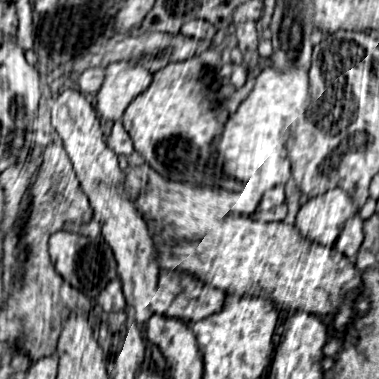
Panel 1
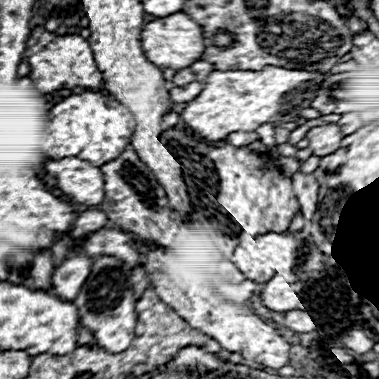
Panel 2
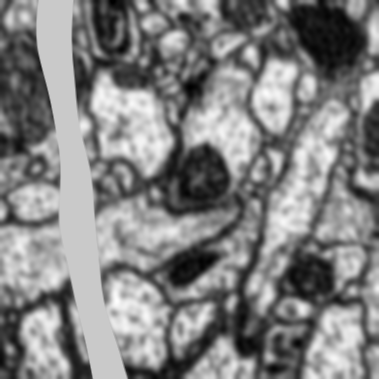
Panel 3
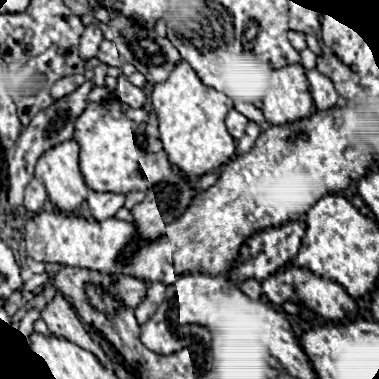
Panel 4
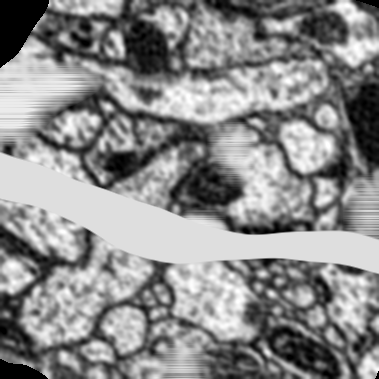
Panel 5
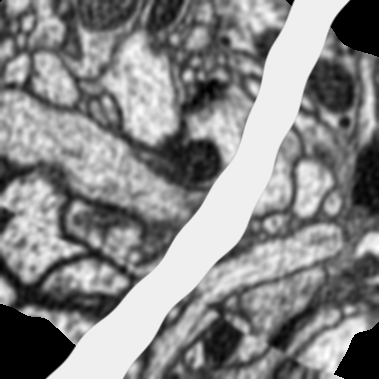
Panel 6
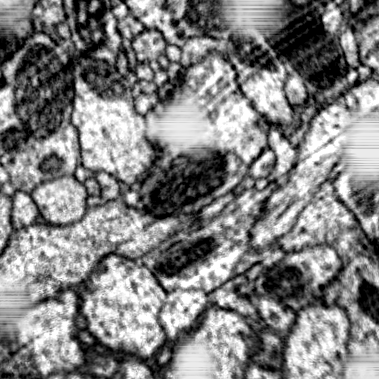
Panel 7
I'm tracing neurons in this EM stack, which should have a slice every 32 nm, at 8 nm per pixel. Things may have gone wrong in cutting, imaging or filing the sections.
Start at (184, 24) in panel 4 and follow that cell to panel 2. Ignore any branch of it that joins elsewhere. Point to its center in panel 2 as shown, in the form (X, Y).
(276, 26)

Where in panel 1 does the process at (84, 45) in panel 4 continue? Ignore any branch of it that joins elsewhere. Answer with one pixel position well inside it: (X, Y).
(252, 10)

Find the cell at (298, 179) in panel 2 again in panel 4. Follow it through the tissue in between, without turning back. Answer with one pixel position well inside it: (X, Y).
(66, 84)

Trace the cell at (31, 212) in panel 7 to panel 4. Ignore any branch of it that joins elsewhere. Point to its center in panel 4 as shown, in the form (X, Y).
(324, 96)

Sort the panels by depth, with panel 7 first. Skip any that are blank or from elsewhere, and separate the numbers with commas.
7, 2, 3, 5, 6, 1, 4

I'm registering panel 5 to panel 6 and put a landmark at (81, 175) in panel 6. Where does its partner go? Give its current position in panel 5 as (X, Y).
(101, 248)

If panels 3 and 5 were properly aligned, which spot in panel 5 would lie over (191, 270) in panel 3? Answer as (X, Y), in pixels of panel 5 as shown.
(122, 158)

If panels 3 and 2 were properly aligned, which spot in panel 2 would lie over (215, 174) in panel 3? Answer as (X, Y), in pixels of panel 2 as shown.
(226, 225)

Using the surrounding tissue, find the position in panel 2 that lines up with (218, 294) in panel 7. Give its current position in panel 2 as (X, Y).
(97, 216)

